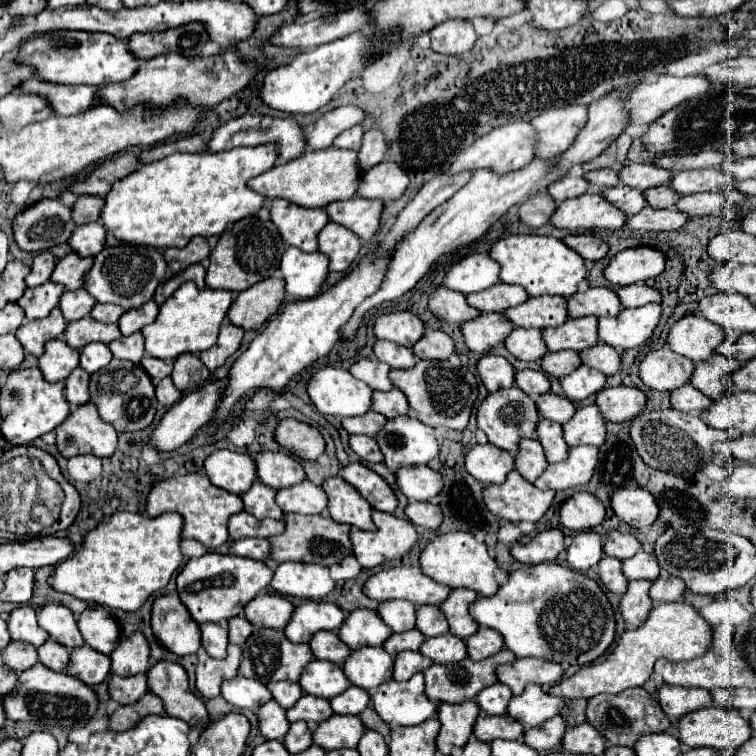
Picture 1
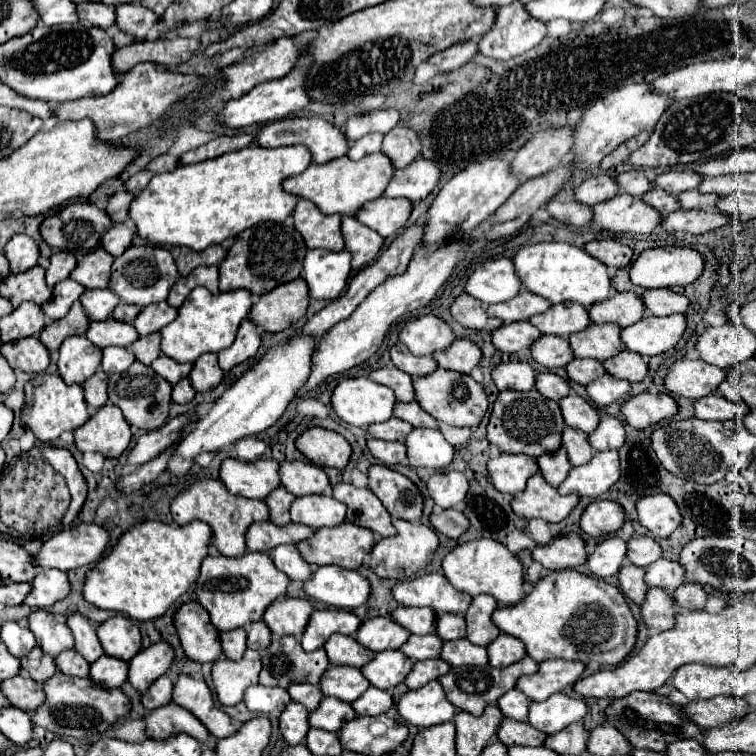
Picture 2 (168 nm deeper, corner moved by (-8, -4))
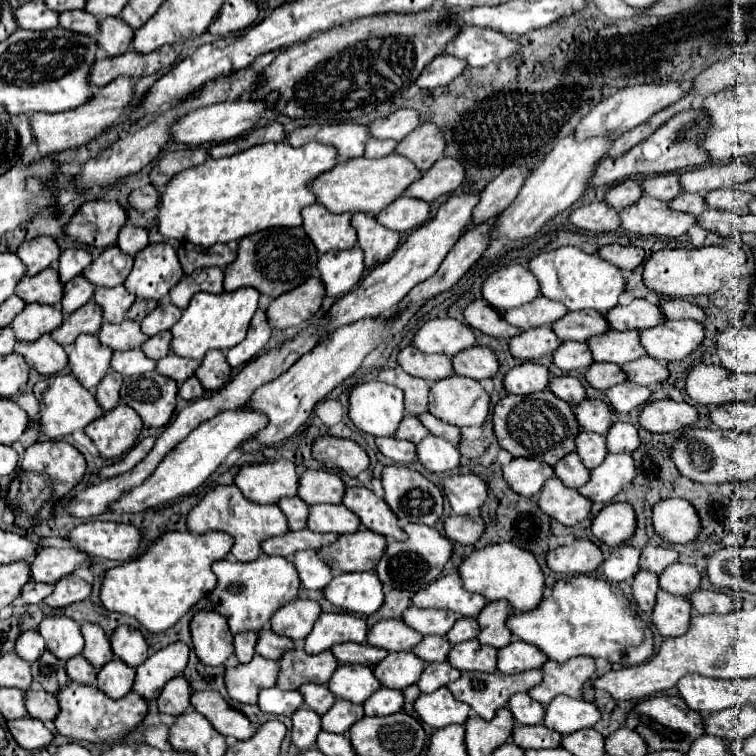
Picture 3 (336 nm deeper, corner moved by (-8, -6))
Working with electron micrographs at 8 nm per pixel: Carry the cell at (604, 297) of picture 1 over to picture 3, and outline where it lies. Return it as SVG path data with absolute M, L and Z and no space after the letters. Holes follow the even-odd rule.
M633 300L629 306L617 306L607 314L607 320L611 324L613 330L645 330L645 328L653 328L659 326L665 316L661 312L659 306L647 302L647 300Z

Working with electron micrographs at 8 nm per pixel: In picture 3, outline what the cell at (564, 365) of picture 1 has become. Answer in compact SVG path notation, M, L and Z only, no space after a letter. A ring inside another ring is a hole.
M603 362L591 364L587 374L585 374L585 378L597 390L607 390L607 388L627 380L627 376L621 370L621 366L617 366L617 364L603 364Z

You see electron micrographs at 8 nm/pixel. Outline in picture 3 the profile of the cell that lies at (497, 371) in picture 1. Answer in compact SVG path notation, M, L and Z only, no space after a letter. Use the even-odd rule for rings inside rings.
M523 362L511 368L505 376L505 388L511 394L533 394L549 384L549 370L537 362Z

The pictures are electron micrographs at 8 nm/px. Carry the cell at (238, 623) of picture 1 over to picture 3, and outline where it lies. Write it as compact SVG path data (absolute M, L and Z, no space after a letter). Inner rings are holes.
M263 632L255 646L257 654L269 660L279 660L279 656L283 656L283 652L289 652L291 648L295 648L295 642L291 638L277 636L275 632Z

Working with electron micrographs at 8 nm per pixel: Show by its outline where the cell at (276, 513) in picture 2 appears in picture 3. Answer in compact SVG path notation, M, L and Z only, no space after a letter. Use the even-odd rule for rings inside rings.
M297 496L295 498L283 498L279 502L279 508L285 512L291 530L303 530L307 526L309 504L305 504L303 500L299 500Z

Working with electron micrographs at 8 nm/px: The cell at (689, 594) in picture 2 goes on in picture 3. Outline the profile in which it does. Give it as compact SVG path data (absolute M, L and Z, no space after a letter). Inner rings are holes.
M697 590L689 596L689 600L697 614L729 614L737 608L727 594L717 590Z

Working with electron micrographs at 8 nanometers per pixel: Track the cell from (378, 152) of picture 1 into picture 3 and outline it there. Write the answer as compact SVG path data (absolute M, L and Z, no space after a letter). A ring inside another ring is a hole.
M427 122L401 140L395 152L407 156L421 172L427 172L437 160L443 158L445 146L447 142L441 128L433 122Z

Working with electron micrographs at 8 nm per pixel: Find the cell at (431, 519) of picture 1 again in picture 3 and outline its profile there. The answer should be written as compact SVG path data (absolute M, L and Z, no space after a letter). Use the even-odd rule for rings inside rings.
M449 516L445 520L445 532L451 540L461 544L475 544L483 536L483 518L481 516Z

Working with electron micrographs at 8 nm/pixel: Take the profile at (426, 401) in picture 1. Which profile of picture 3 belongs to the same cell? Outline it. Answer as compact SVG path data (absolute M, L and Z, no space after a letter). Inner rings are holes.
M449 376L433 382L429 412L453 426L481 426L489 414L489 394L473 378Z

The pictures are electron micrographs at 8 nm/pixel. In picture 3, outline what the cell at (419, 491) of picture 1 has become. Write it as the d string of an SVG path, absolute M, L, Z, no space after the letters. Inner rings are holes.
M457 474L443 482L445 496L455 514L473 514L487 500L487 484L477 474Z

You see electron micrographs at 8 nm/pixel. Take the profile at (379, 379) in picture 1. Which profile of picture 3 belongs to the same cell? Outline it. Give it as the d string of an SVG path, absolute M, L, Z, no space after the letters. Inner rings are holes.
M399 366L389 370L381 370L379 372L379 380L385 384L393 384L399 386L405 392L405 410L413 416L427 412L427 404L429 404L429 382L423 378L415 378L409 376L407 372L403 372Z

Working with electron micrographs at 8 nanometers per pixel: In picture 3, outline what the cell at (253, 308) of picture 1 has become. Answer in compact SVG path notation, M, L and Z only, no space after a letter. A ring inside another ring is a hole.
M311 278L303 282L299 288L275 298L267 310L269 324L273 328L293 328L299 324L305 324L311 320L321 304L323 304L325 292L323 284L319 284L319 278Z

